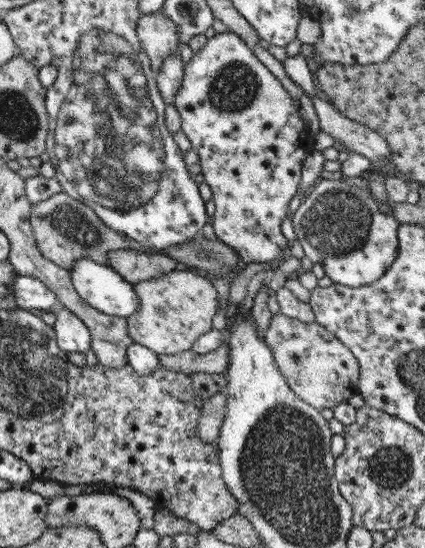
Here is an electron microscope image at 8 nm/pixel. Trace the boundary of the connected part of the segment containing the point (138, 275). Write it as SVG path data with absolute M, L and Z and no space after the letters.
M139 250L109 251L107 258L105 265L131 285L161 278L166 273L173 272L176 266L165 254Z

